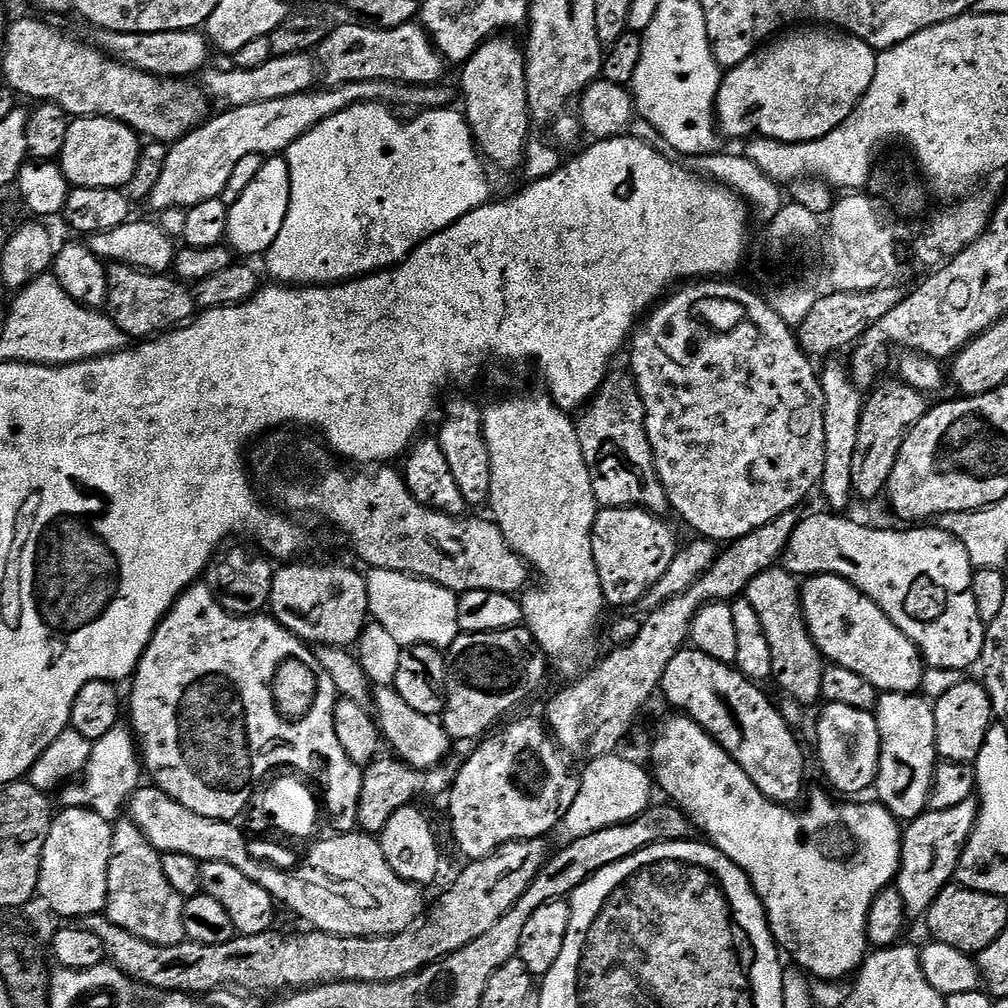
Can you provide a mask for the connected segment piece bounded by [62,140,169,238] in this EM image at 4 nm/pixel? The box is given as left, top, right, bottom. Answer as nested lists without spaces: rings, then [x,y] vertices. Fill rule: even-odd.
[[[162,140],[145,143],[138,154],[138,162],[134,166],[134,174],[126,185],[126,191],[119,188],[77,188],[73,187],[68,193],[68,201],[62,213],[65,220],[76,232],[81,232],[84,238],[91,238],[98,232],[114,230],[127,224],[133,215],[132,200],[147,201],[152,195],[154,186],[158,186],[158,178],[162,178],[162,170],[166,166],[169,145]],[[128,192],[128,196],[127,193]]]

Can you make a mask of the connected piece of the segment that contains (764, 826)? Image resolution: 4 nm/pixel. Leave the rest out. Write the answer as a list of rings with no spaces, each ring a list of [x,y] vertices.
[[[672,714],[672,717],[657,730],[656,736],[657,740],[652,744],[652,764],[650,763],[650,768],[654,773],[654,780],[658,785],[659,791],[661,788],[668,795],[665,797],[675,804],[677,808],[681,808],[697,829],[704,828],[705,834],[709,836],[705,837],[711,841],[714,847],[722,854],[726,854],[726,858],[734,861],[747,874],[748,879],[752,882],[752,889],[758,893],[760,901],[764,904],[764,910],[768,913],[768,925],[772,931],[772,937],[776,939],[777,945],[787,955],[789,952],[817,981],[840,982],[846,978],[843,976],[849,975],[848,977],[851,977],[853,973],[864,965],[864,957],[870,951],[868,943],[870,906],[874,902],[874,898],[878,898],[881,890],[889,887],[895,881],[896,873],[900,870],[902,828],[898,823],[897,817],[892,815],[892,809],[885,808],[883,803],[880,802],[871,802],[872,804],[844,802],[848,804],[832,805],[830,801],[824,800],[821,804],[814,805],[812,812],[792,812],[796,810],[789,810],[783,804],[776,804],[773,800],[767,800],[758,790],[758,786],[754,786],[754,782],[750,782],[746,770],[742,770],[742,766],[738,766],[738,762],[734,762],[734,758],[730,758],[730,754],[726,754],[726,750],[722,750],[722,746],[718,746],[718,742],[714,742],[712,736],[707,736],[702,730],[702,726],[698,726],[698,722],[694,722],[688,716]]]

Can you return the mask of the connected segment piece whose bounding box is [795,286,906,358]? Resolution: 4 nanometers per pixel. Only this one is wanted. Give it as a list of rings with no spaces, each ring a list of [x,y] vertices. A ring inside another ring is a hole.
[[[885,286],[875,288],[869,292],[837,292],[829,291],[829,296],[813,299],[810,314],[795,329],[796,339],[800,342],[800,348],[809,358],[824,356],[832,358],[845,348],[851,349],[874,326],[874,322],[882,322],[898,302],[905,298],[905,289]]]

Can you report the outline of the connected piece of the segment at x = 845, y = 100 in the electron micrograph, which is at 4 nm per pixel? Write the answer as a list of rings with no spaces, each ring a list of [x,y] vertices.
[[[820,26],[805,28],[808,28],[805,32],[785,31],[779,38],[757,48],[750,58],[723,73],[716,95],[716,119],[725,137],[765,136],[768,140],[781,140],[784,144],[801,144],[821,140],[830,134],[830,130],[850,118],[866,94],[870,82],[874,82],[877,49],[862,42],[857,36],[837,34]]]

